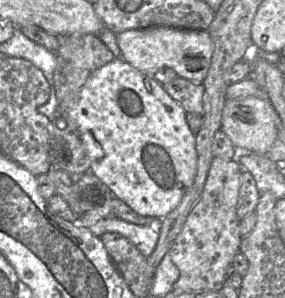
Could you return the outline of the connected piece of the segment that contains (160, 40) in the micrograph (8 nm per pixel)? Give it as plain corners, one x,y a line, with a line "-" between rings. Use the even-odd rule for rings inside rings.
166,26
136,28
116,34
121,58
145,75
154,75
163,67
172,68
177,77
196,78
193,83
202,83
208,73
213,55
213,42
207,30
190,30

